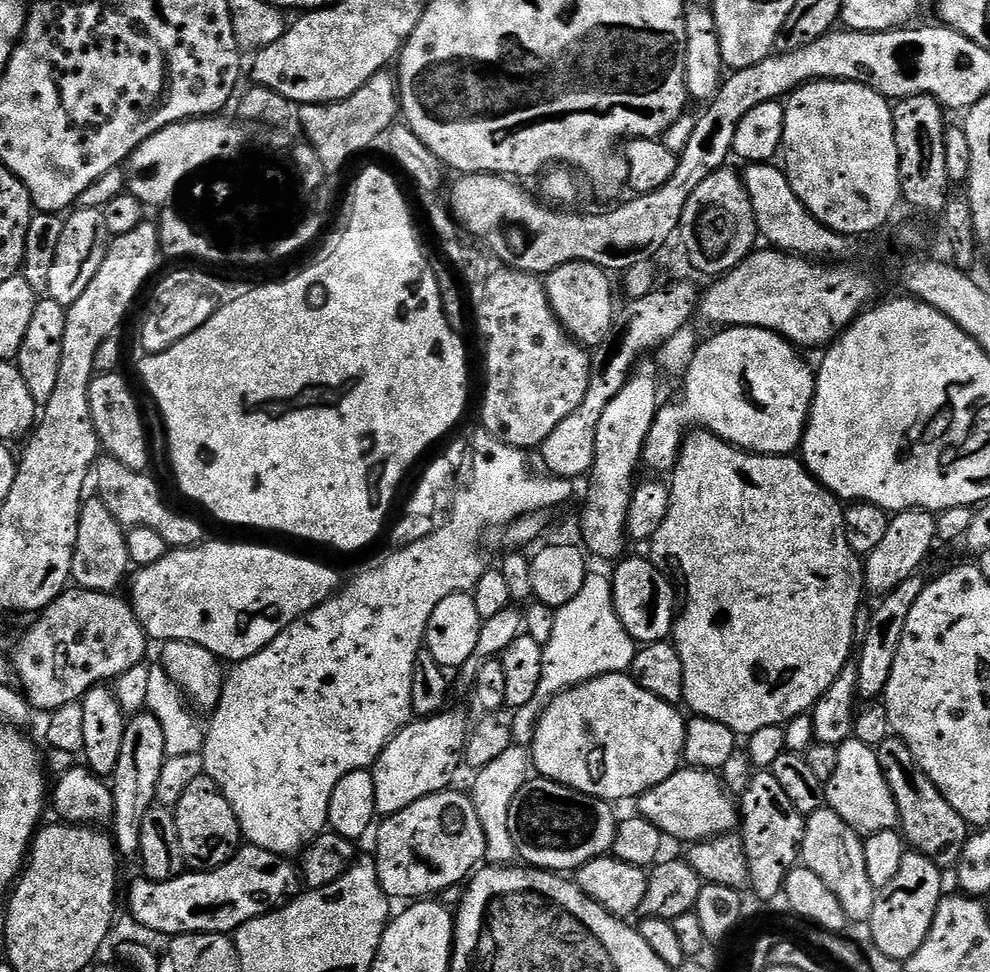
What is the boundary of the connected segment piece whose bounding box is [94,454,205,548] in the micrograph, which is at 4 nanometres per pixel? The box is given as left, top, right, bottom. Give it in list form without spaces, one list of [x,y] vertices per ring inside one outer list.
[[[104,454],[97,459],[94,465],[94,484],[98,491],[98,499],[118,518],[125,529],[149,528],[158,530],[162,538],[172,548],[192,548],[205,539],[204,528],[190,517],[180,517],[170,505],[164,504],[164,496],[156,485],[156,480],[144,470],[127,468],[118,458]]]

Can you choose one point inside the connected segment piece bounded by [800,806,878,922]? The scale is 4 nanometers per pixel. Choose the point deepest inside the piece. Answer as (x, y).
(835, 852)

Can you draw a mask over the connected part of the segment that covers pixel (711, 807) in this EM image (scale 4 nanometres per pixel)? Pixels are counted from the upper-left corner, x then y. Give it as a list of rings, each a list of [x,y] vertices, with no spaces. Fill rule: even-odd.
[[[681,767],[670,778],[666,778],[666,782],[658,782],[658,786],[643,792],[638,798],[638,804],[639,815],[645,816],[651,824],[658,826],[658,830],[664,833],[665,837],[671,839],[673,836],[676,840],[695,842],[705,840],[708,836],[723,836],[731,833],[738,824],[737,801],[730,795],[723,779],[715,771],[703,768]]]

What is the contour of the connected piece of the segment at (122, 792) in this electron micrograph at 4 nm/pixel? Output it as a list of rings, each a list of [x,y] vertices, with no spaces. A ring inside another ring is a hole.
[[[141,710],[133,720],[131,717],[125,723],[122,750],[118,754],[116,767],[110,777],[114,798],[110,832],[114,837],[116,851],[121,857],[139,857],[142,818],[146,818],[148,809],[157,803],[158,780],[168,757],[166,734],[162,734],[162,726],[158,726],[158,718],[154,718],[151,712]]]

